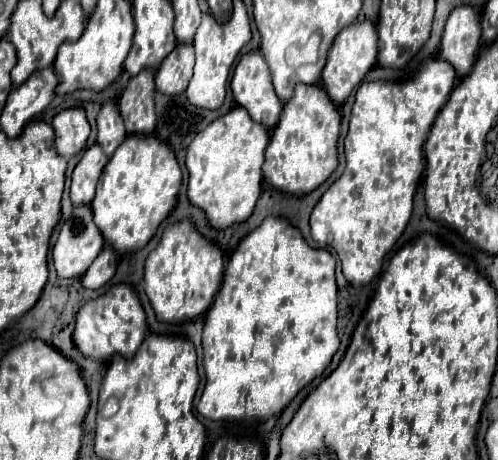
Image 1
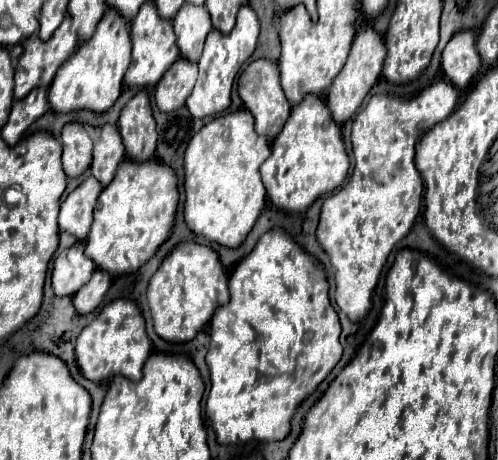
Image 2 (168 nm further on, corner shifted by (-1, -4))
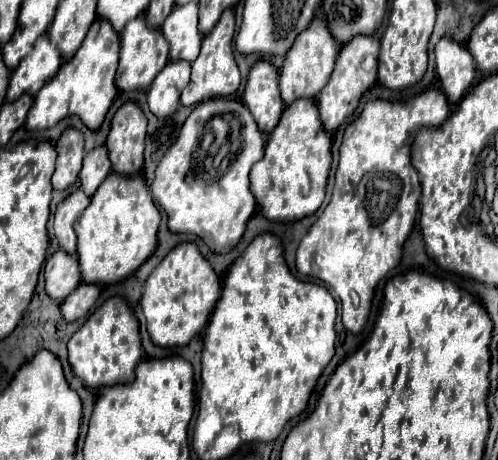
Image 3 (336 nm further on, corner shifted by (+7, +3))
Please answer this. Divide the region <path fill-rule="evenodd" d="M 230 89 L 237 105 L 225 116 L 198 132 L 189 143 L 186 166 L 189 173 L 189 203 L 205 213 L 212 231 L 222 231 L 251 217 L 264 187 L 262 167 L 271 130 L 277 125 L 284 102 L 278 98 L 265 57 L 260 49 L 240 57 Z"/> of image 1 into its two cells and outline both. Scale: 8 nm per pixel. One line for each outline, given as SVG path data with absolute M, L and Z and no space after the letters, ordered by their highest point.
M260 49L241 56L234 72L229 85L233 91L234 100L249 112L254 122L261 124L266 131L271 132L279 121L284 102L278 98L274 90L271 71L269 71L267 61L261 55Z
M240 105L198 132L189 143L186 166L189 173L189 203L205 213L212 231L222 231L241 224L251 217L264 187L262 167L271 132L254 122Z

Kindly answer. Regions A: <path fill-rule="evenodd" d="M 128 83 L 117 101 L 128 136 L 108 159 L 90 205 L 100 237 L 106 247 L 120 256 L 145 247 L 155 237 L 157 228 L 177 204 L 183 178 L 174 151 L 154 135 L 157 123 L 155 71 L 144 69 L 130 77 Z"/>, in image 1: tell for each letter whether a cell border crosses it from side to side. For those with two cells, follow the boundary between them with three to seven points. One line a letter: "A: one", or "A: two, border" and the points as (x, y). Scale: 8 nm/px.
A: two, border (128, 135), (138, 134), (145, 137), (150, 134), (153, 135)

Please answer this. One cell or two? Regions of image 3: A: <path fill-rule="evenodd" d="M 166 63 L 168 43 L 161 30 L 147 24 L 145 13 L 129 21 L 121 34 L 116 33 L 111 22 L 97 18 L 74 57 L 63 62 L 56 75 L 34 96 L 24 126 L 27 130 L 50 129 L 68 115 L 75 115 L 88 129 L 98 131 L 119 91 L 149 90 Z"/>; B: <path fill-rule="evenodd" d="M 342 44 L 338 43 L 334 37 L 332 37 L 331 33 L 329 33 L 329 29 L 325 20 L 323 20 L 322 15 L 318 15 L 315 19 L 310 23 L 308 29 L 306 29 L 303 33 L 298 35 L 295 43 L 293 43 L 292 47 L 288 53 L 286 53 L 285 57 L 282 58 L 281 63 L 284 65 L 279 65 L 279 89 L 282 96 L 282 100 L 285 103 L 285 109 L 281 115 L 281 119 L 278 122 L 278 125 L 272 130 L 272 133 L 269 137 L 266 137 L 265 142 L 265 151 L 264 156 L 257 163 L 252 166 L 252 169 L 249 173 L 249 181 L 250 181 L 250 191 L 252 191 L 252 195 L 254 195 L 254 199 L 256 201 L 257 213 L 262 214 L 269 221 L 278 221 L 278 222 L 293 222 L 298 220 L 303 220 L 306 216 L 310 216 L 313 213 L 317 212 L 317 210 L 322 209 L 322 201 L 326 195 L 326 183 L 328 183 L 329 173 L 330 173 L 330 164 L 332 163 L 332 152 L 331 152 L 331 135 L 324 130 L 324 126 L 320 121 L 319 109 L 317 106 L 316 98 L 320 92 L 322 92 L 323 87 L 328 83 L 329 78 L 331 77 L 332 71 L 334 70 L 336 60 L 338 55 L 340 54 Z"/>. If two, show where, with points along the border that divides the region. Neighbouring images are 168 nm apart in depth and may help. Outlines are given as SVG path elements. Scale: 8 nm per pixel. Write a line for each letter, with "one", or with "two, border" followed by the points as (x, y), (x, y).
A: two, border (120, 34), (118, 64), (114, 76), (114, 84), (119, 90)
B: two, border (315, 99), (300, 97), (285, 106)

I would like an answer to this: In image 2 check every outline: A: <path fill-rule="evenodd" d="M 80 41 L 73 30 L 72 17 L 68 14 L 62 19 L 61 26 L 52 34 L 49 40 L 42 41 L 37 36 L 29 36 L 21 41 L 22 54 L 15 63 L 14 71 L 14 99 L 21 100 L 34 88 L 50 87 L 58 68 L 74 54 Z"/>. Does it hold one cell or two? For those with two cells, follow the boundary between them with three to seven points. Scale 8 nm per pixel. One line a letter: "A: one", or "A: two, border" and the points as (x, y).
A: one

